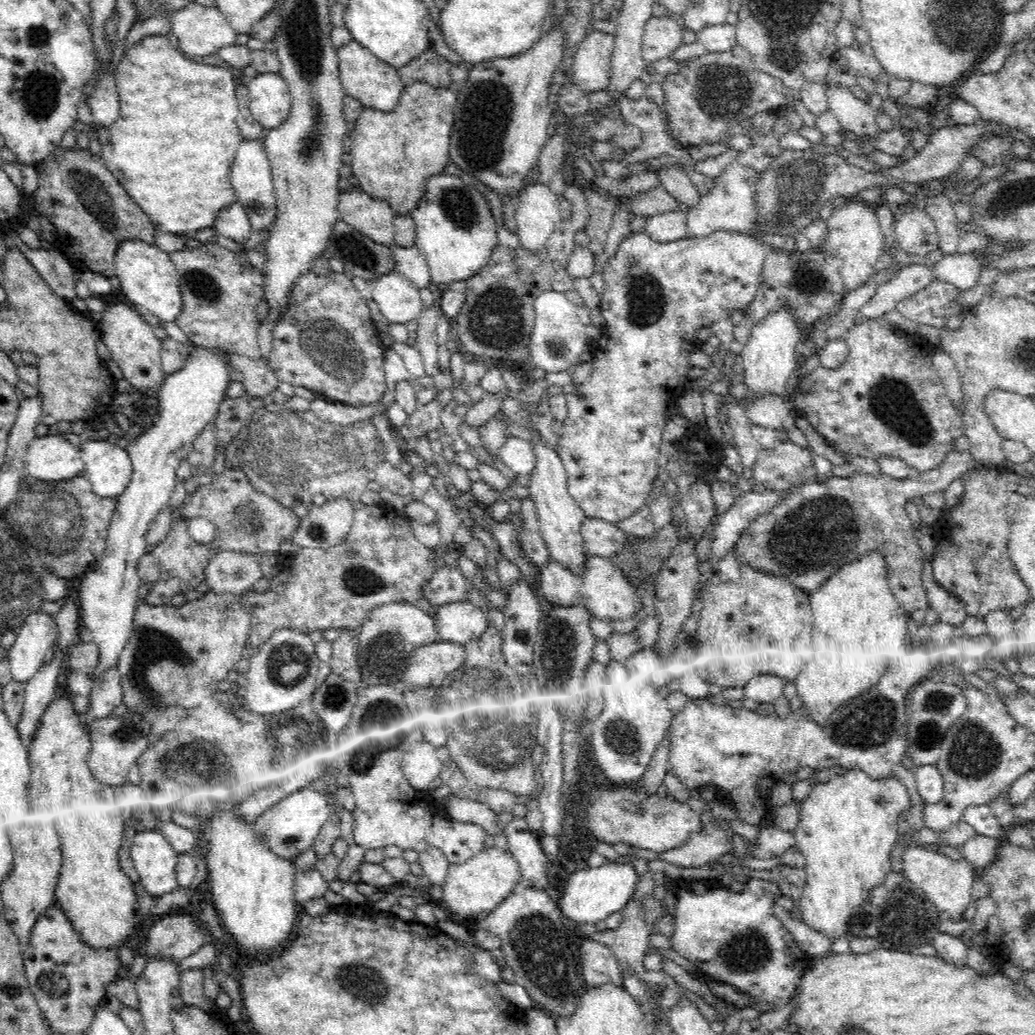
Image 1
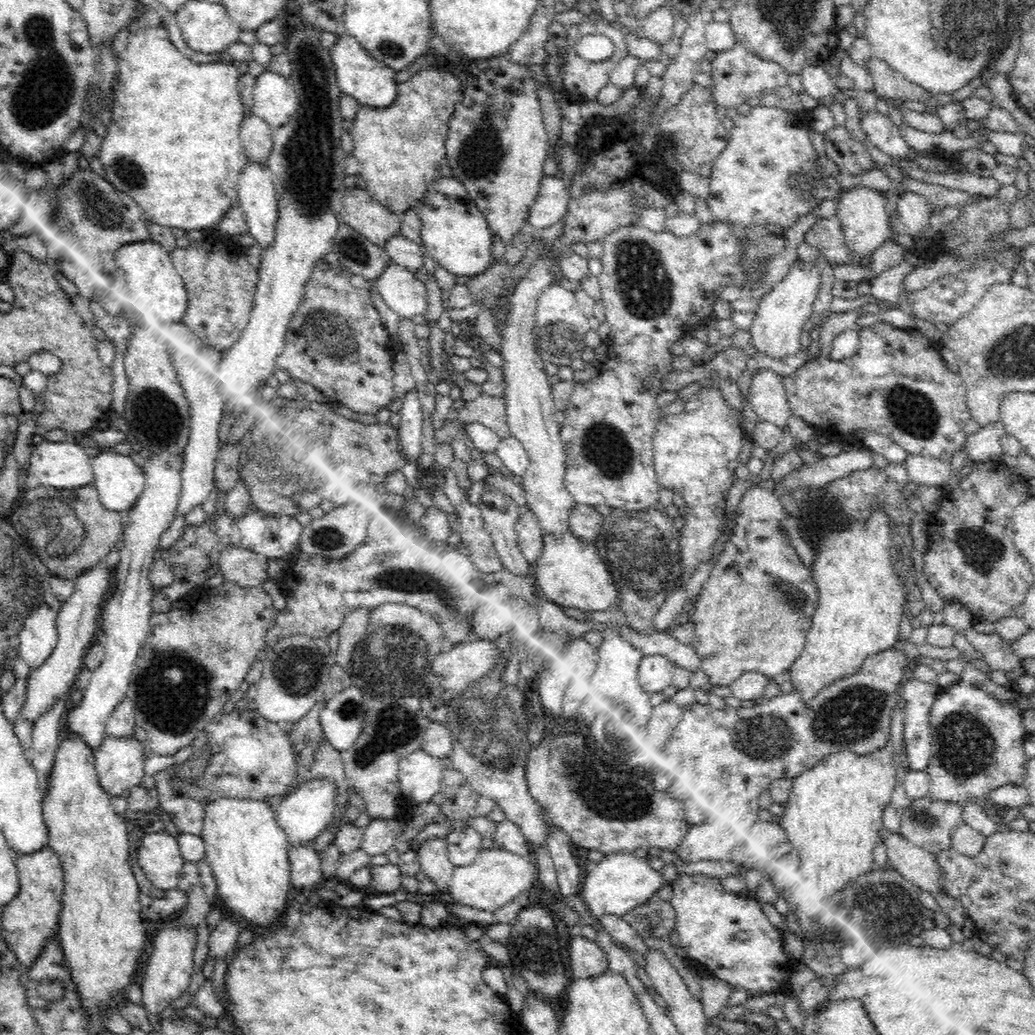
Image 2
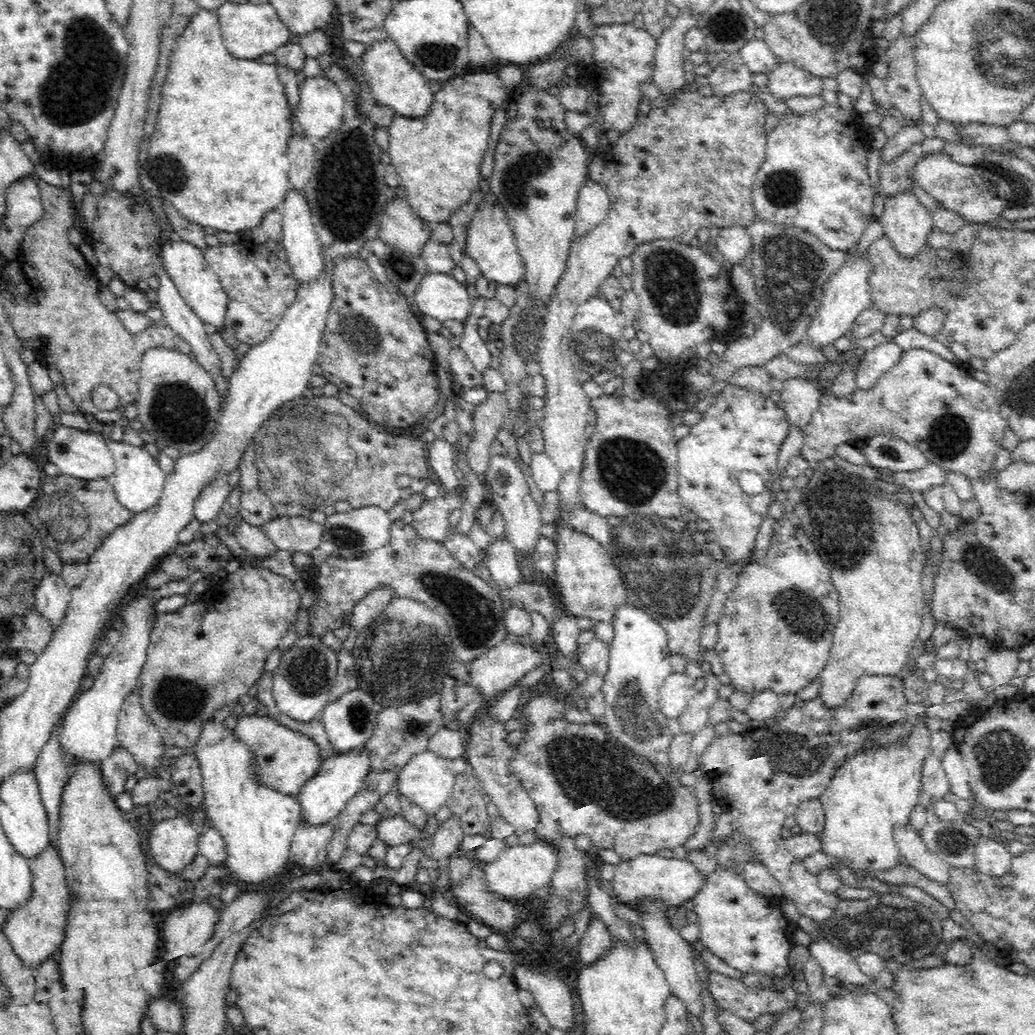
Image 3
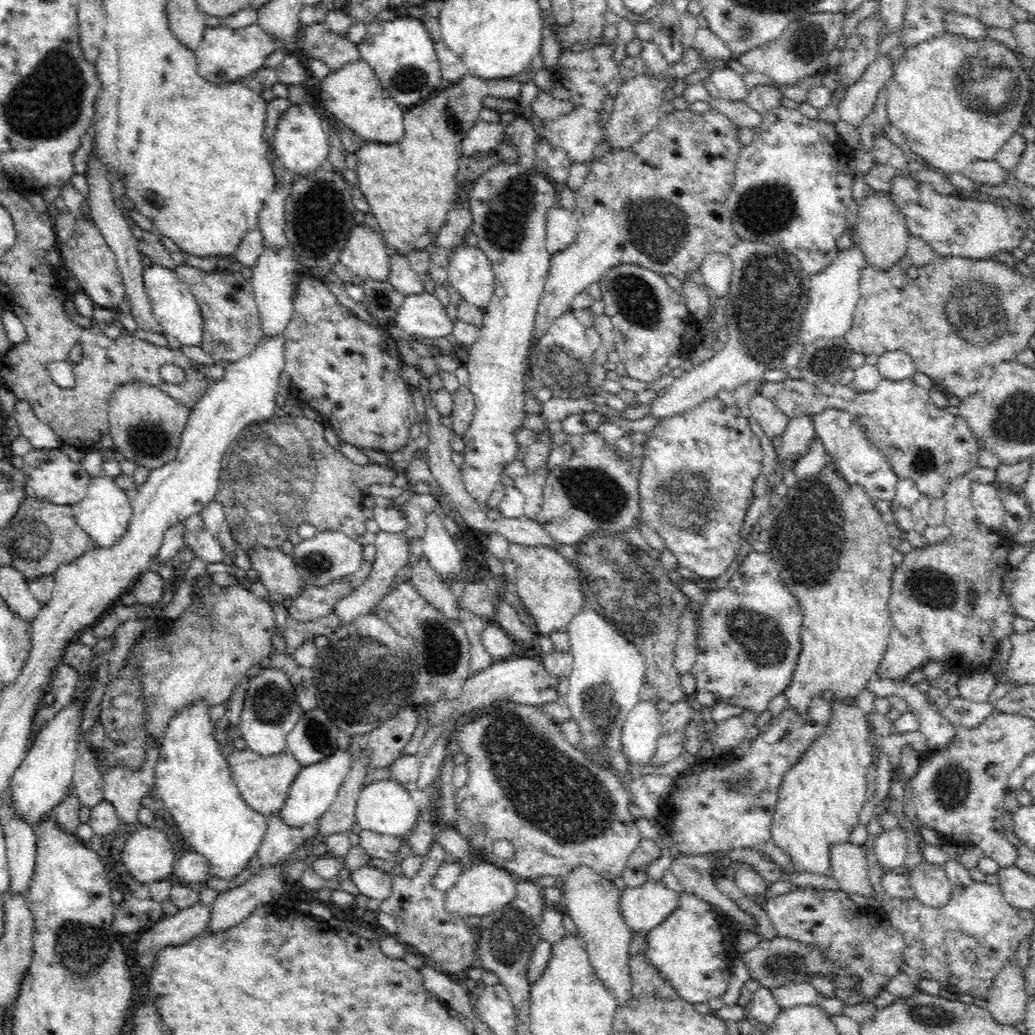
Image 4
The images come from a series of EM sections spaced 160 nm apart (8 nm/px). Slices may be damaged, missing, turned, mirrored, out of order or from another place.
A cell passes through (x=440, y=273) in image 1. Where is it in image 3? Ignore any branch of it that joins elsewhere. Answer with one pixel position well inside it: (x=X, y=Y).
(x=490, y=240)

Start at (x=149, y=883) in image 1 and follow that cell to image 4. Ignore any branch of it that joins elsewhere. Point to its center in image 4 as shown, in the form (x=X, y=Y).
(x=149, y=856)

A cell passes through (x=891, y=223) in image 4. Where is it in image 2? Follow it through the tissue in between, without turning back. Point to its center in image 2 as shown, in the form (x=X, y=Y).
(x=864, y=212)

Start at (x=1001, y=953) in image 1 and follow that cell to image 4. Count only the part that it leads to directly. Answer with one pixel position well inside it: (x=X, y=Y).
(x=962, y=946)

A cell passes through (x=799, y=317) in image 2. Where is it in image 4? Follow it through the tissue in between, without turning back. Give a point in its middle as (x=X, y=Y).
(x=834, y=293)

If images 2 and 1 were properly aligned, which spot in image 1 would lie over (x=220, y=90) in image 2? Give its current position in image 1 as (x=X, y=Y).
(x=218, y=95)

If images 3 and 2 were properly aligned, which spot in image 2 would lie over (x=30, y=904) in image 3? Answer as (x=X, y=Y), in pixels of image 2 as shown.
(x=27, y=919)

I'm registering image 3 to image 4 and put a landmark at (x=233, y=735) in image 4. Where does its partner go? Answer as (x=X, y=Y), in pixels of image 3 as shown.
(x=268, y=715)

